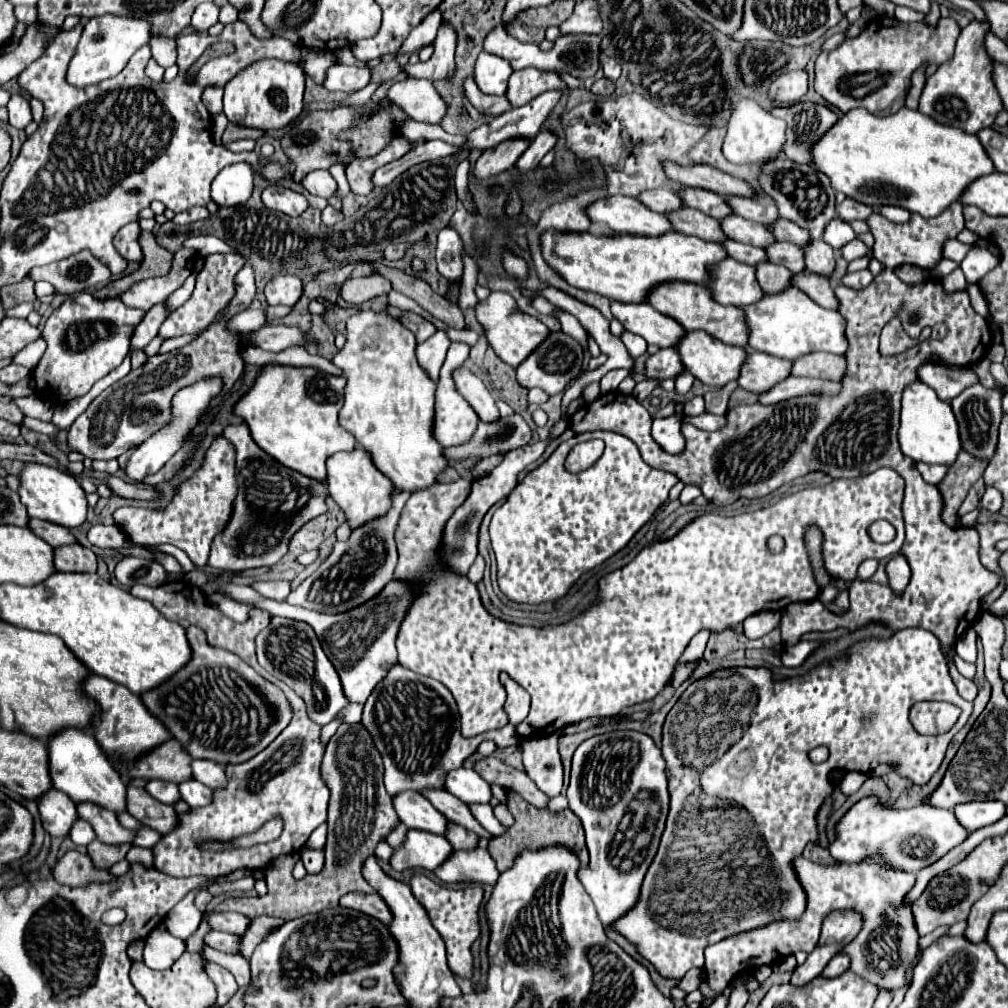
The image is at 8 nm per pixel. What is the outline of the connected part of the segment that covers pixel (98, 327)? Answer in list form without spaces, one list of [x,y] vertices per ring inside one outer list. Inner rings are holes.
[[[76,293],[66,299],[42,329],[48,347],[32,371],[36,395],[50,403],[56,403],[56,391],[58,403],[86,395],[100,377],[116,369],[130,353],[130,337],[142,317],[144,311],[130,309],[120,299],[94,299],[90,293]]]

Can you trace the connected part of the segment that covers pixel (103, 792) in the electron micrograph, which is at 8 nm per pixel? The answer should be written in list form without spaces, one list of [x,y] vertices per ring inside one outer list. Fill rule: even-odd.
[[[64,729],[56,737],[50,737],[48,751],[50,777],[54,779],[54,787],[64,791],[76,805],[90,801],[116,815],[126,811],[126,785],[92,733],[80,729]]]

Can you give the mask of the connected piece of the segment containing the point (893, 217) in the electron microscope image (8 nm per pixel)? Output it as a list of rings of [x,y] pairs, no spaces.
[[[878,207],[878,213],[882,213],[882,217],[894,223],[904,223],[910,217],[910,213],[906,213],[906,209],[900,209],[900,207]]]

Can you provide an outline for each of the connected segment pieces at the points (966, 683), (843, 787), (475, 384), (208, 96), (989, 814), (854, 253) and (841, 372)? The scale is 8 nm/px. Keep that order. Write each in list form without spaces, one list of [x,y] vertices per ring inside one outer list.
[[[950,661],[950,675],[957,687],[959,695],[966,701],[972,701],[976,697],[976,685],[972,679],[966,679],[958,673],[954,661]]]
[[[850,771],[850,773],[846,773],[846,777],[840,781],[840,791],[844,793],[844,795],[852,795],[852,793],[856,793],[858,789],[860,789],[860,785],[864,783],[868,779],[868,775],[866,773],[858,773],[858,771]]]
[[[460,367],[454,371],[454,381],[458,385],[458,391],[462,391],[466,401],[472,403],[472,407],[476,409],[476,413],[482,421],[500,419],[500,411],[496,407],[492,393],[486,389],[486,385],[474,373],[470,373],[466,367]]]
[[[206,87],[202,91],[202,103],[214,115],[222,111],[222,87]]]
[[[972,801],[954,807],[954,815],[966,831],[974,831],[978,827],[996,823],[1004,813],[1006,813],[1006,805],[998,801]]]
[[[852,239],[850,243],[846,243],[846,245],[840,249],[840,255],[844,255],[846,261],[854,261],[854,259],[866,255],[866,253],[868,253],[868,249],[866,249],[866,245],[864,245],[860,239]]]
[[[826,353],[806,355],[806,359],[794,361],[792,375],[842,381],[842,377],[846,375],[846,359],[838,357],[838,355],[826,355]]]

